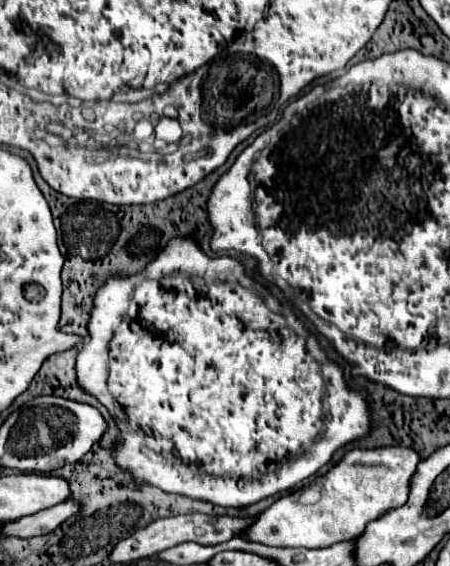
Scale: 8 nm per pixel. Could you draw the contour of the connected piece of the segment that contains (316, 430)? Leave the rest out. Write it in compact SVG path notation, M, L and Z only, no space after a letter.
M176 237L176 239L172 239L172 241L168 243L168 247L166 247L158 257L156 257L156 261L152 261L152 263L146 267L146 271L144 271L142 275L136 275L136 277L124 277L124 279L118 279L118 277L114 277L114 275L112 275L112 277L104 283L104 287L98 291L98 295L96 295L96 305L94 305L94 309L92 309L92 319L90 319L90 323L88 323L90 337L88 337L88 341L82 345L82 349L80 349L80 353L78 353L78 359L76 359L76 365L78 365L78 383L84 387L84 391L88 391L88 393L92 393L94 397L98 397L98 399L100 399L100 401L102 401L102 403L112 411L112 413L115 414L115 412L118 411L118 417L116 417L116 419L122 419L122 415L124 415L124 419L126 419L132 427L134 427L134 425L138 425L142 431L152 431L152 435L154 435L154 439L156 439L156 441L146 443L146 437L142 437L142 433L138 433L138 429L130 429L130 425L126 425L126 421L120 421L122 437L120 437L120 445L114 449L114 459L116 459L116 463L118 463L118 465L122 465L122 469L128 469L128 471L134 475L134 479L136 479L136 481L140 481L140 483L148 483L148 485L154 485L154 487L160 487L160 489L164 489L164 491L168 491L168 493L182 493L182 495L188 495L188 497L192 497L192 499L196 499L196 497L198 497L198 499L204 499L204 501L210 501L210 503L216 503L216 505L222 505L222 507L252 505L252 503L256 503L256 501L260 501L260 499L264 499L264 497L268 497L268 495L274 495L274 493L278 493L278 491L284 491L284 489L294 487L294 485L298 485L300 481L308 479L308 477L310 477L310 475L314 475L322 465L326 465L326 463L330 461L332 453L334 453L338 447L342 447L342 445L350 443L352 439L360 439L360 437L364 437L364 435L370 431L370 413L368 413L366 395L364 395L362 391L350 391L350 389L344 385L343 367L329 360L324 355L325 353L320 349L316 339L309 335L306 343L306 339L304 339L302 335L298 335L298 333L292 329L296 324L302 325L302 323L296 318L294 309L292 309L290 305L282 305L280 301L277 300L277 297L272 294L271 299L266 297L266 303L264 303L264 299L262 299L260 295L254 295L254 293L252 293L252 291L259 294L262 293L264 296L265 292L265 288L256 283L253 277L254 276L249 276L244 273L244 267L242 267L240 263L236 263L234 259L230 259L230 257L208 259L192 239L180 239L180 237Z

